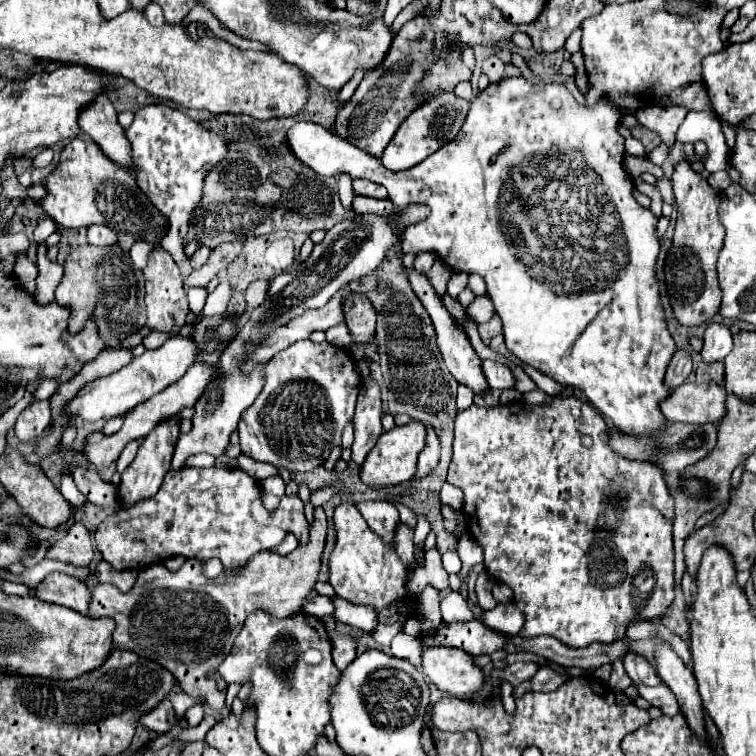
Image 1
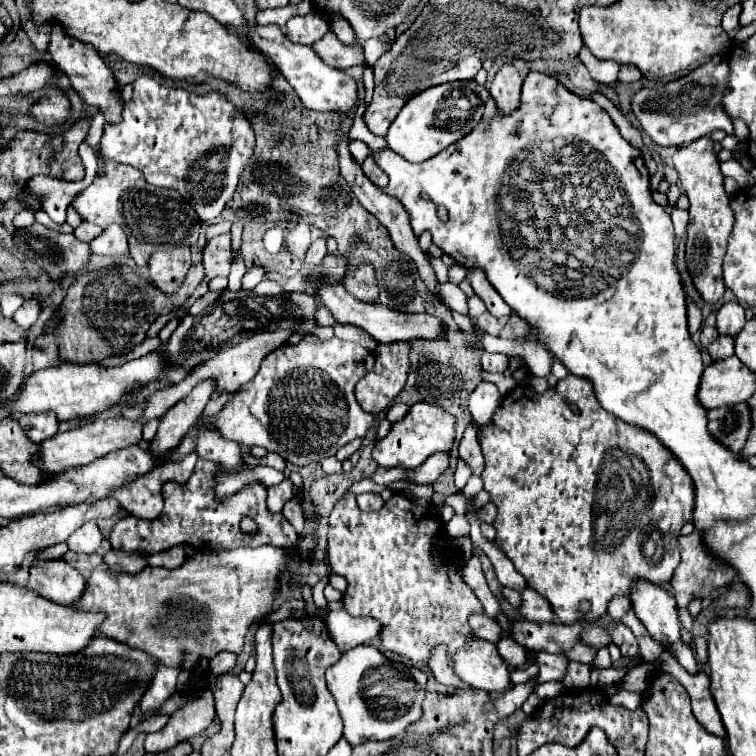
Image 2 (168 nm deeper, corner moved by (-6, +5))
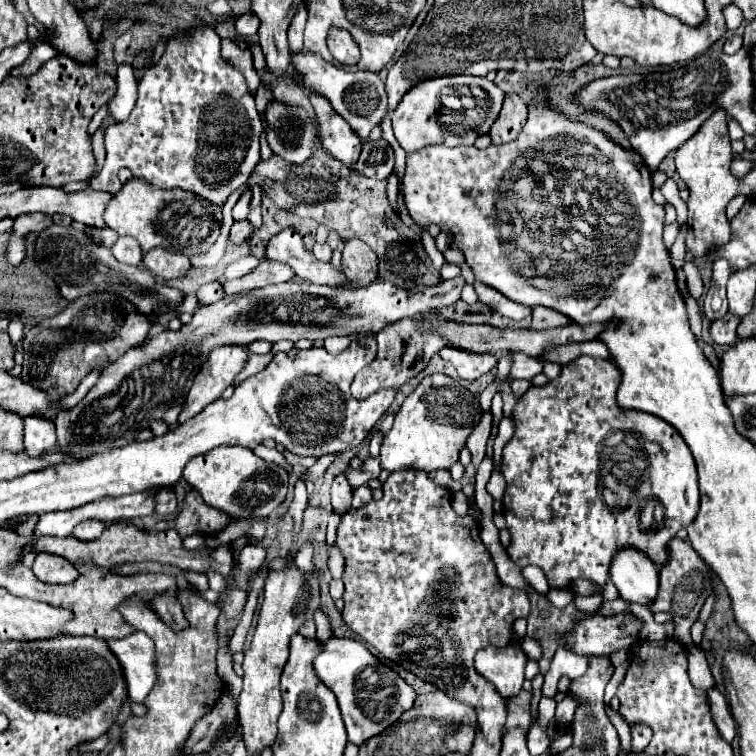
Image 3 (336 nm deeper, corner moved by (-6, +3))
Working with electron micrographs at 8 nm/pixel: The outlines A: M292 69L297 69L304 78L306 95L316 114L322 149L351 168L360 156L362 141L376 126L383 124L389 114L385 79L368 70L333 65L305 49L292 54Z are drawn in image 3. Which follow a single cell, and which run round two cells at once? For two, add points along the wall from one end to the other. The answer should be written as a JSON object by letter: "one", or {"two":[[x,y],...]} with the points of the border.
{"A":{"two":[[305,90],[307,88],[311,89],[324,95],[332,108],[363,139]]}}

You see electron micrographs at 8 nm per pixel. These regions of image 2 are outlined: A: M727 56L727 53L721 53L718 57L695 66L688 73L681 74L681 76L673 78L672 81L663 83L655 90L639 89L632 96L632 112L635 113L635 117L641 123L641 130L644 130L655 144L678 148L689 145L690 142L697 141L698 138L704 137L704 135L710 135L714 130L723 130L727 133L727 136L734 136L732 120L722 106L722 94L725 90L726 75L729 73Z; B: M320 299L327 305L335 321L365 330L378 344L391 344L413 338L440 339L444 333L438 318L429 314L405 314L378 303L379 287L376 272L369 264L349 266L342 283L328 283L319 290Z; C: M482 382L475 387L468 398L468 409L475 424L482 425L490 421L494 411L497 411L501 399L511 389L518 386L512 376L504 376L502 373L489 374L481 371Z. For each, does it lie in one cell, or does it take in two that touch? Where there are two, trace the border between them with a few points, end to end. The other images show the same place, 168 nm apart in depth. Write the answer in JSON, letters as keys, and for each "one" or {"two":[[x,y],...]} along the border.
{"A":"one","B":{"two":[[342,283],[344,289],[360,301],[377,302]]},"C":{"two":[[482,381],[491,382],[503,395]]}}

